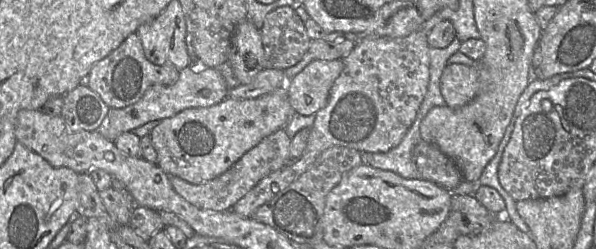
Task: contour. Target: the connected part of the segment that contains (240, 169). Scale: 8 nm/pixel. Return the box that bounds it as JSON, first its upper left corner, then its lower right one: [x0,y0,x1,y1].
[170,128,292,211]

